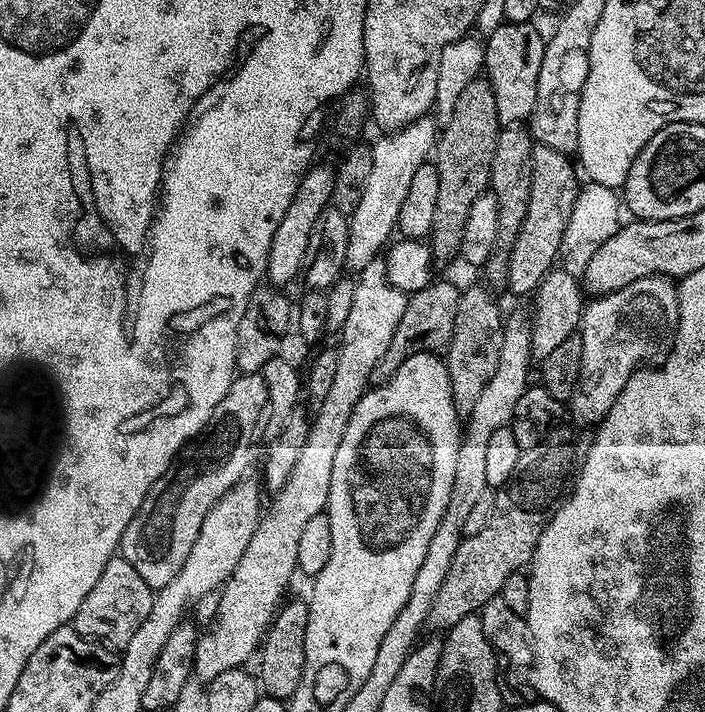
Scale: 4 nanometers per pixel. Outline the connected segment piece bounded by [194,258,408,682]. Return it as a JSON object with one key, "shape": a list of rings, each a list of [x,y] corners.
{"shape":[[[384,258],[367,263],[355,281],[354,302],[350,302],[350,314],[346,314],[346,322],[339,329],[338,368],[330,394],[311,417],[306,446],[302,446],[302,454],[298,454],[298,463],[290,479],[283,490],[275,493],[273,500],[276,501],[269,508],[267,505],[250,538],[250,546],[246,546],[242,558],[238,558],[238,566],[234,566],[230,578],[219,589],[220,601],[216,604],[212,625],[199,633],[194,676],[201,682],[218,678],[218,674],[226,670],[247,665],[247,660],[257,655],[264,633],[285,599],[284,587],[291,582],[292,575],[297,575],[298,541],[302,538],[302,529],[314,514],[327,509],[330,473],[334,471],[334,458],[338,446],[342,446],[342,434],[346,434],[350,414],[354,414],[354,406],[358,406],[365,392],[369,391],[374,366],[378,366],[382,354],[386,354],[386,346],[390,346],[390,338],[394,338],[394,330],[398,330],[398,322],[402,322],[408,296],[391,285]]]}

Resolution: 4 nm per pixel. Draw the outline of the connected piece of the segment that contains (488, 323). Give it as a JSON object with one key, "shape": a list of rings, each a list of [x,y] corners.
{"shape":[[[472,284],[468,289],[460,292],[460,300],[456,304],[456,317],[454,318],[454,326],[452,327],[452,339],[447,341],[448,356],[446,355],[446,363],[448,365],[448,373],[450,374],[450,390],[452,397],[456,403],[456,411],[461,414],[468,414],[475,409],[478,398],[482,398],[482,390],[486,390],[486,386],[490,382],[490,378],[494,374],[494,370],[498,366],[498,358],[500,357],[500,333],[502,331],[502,311],[496,305],[496,300],[484,288]]]}

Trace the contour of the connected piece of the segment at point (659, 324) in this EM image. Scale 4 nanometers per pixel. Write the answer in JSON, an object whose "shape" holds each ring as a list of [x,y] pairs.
{"shape":[[[647,276],[638,278],[636,282],[630,282],[629,285],[622,286],[613,292],[608,292],[605,296],[589,299],[585,303],[578,329],[578,335],[582,338],[582,364],[576,389],[570,401],[573,425],[599,425],[604,415],[610,410],[610,406],[614,406],[618,394],[622,394],[626,382],[641,365],[659,366],[672,353],[672,344],[676,341],[676,315],[680,313],[677,291],[677,285],[669,277]]]}

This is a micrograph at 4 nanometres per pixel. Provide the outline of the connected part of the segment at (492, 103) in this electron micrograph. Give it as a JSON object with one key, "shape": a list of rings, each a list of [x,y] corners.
{"shape":[[[477,78],[470,82],[470,86],[466,86],[466,90],[462,90],[458,103],[454,105],[454,114],[450,114],[450,118],[443,121],[439,129],[434,149],[434,163],[438,170],[438,206],[434,206],[434,222],[430,233],[432,258],[437,265],[448,264],[452,259],[457,259],[470,206],[474,206],[474,198],[489,191],[490,166],[494,162],[494,146],[498,142],[501,127],[494,90],[487,78]]]}

